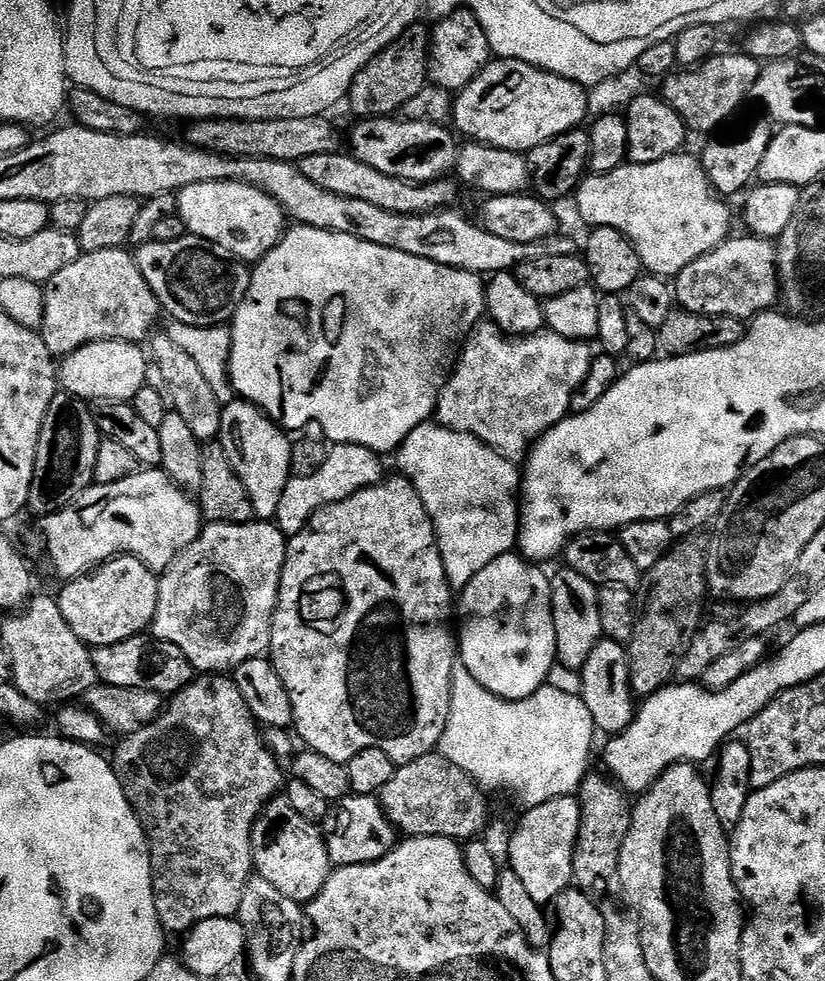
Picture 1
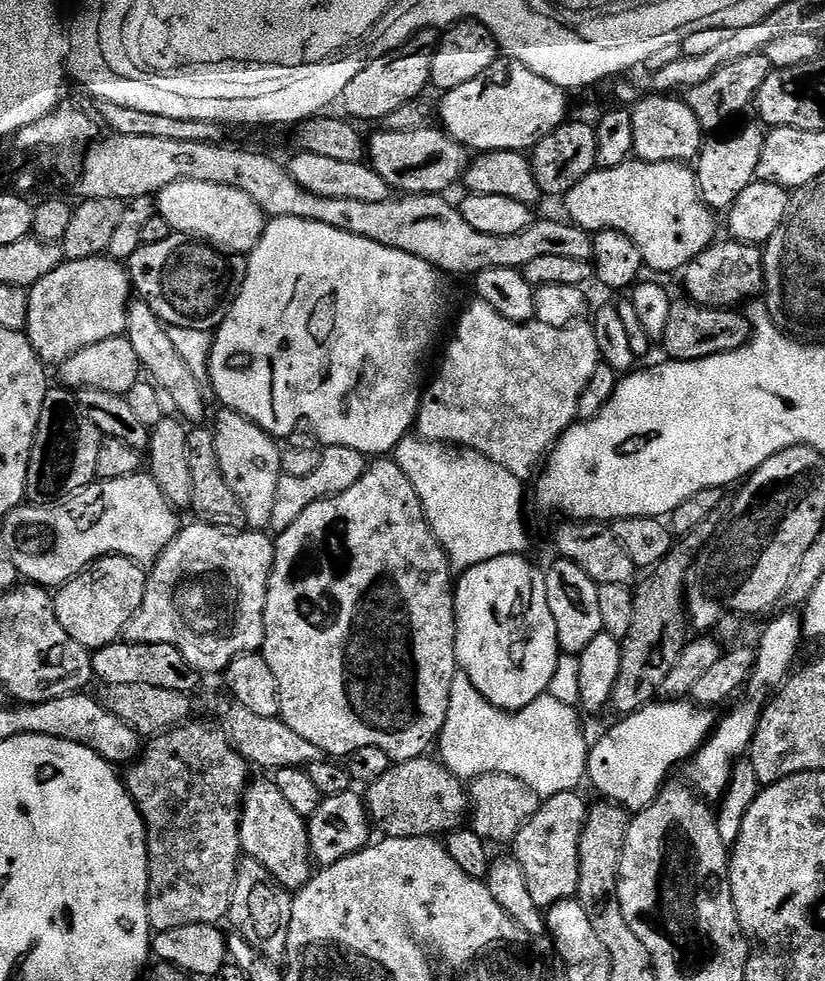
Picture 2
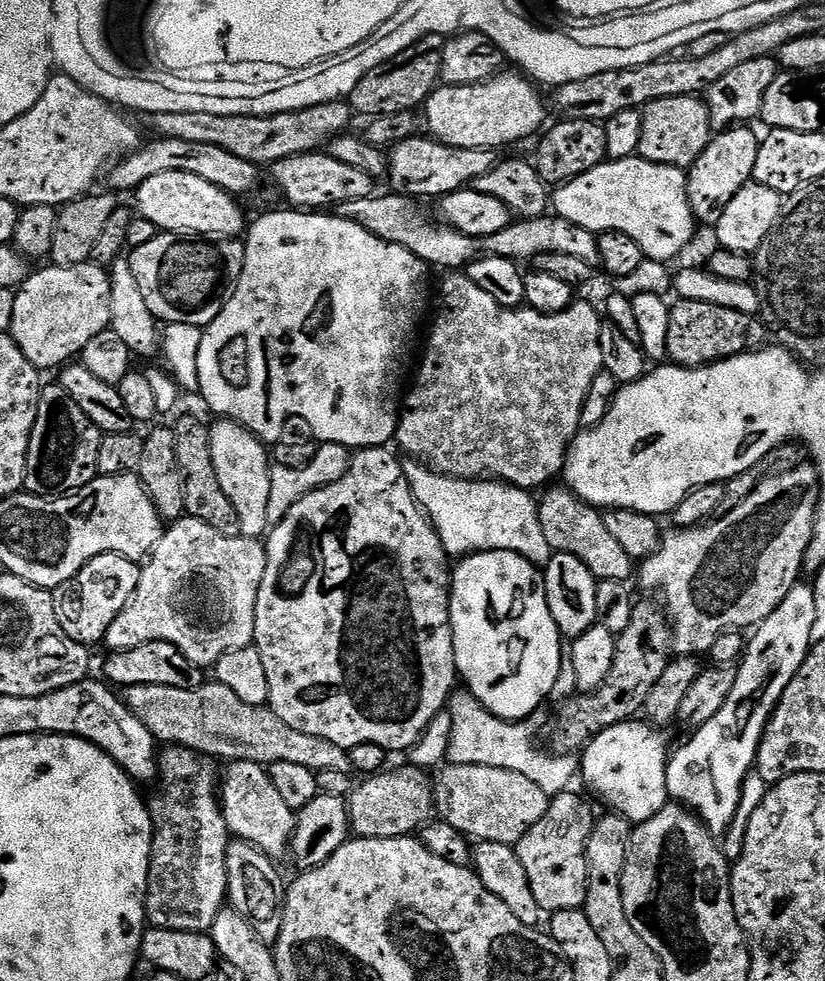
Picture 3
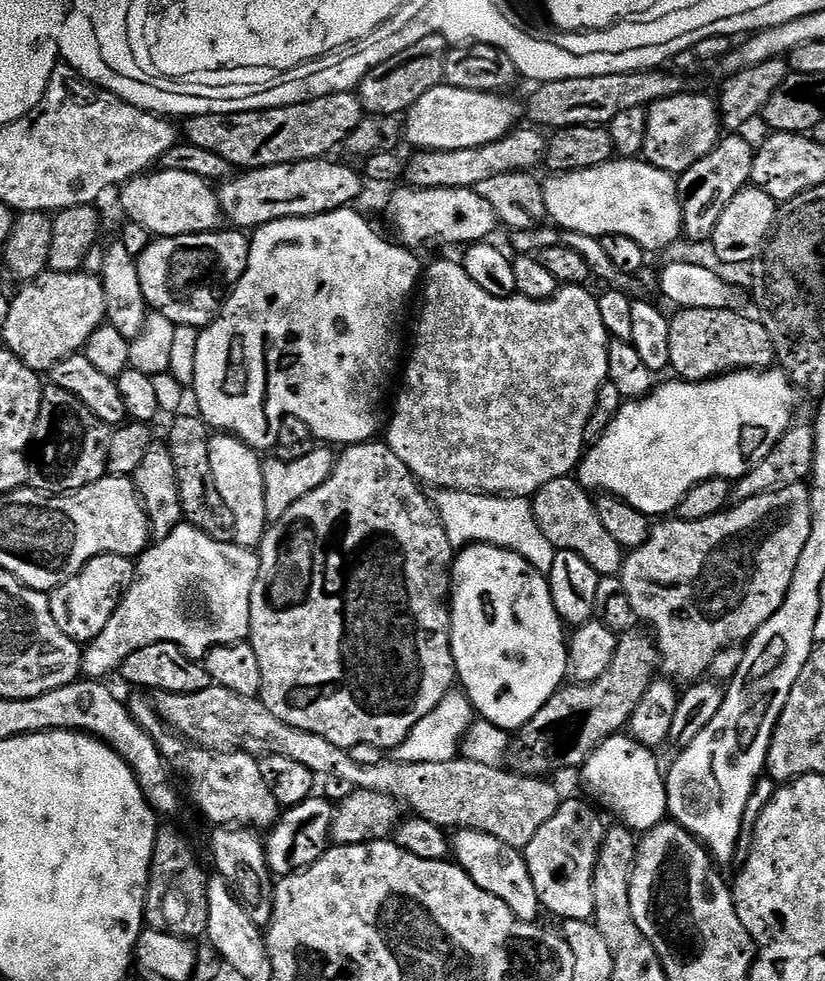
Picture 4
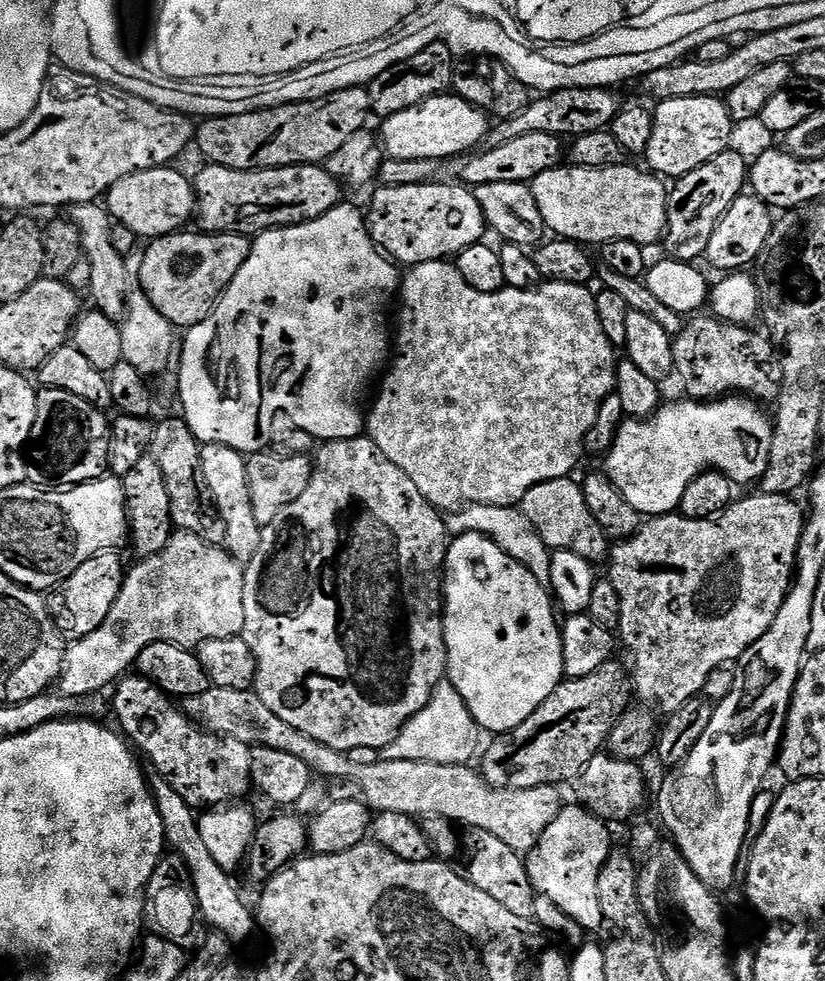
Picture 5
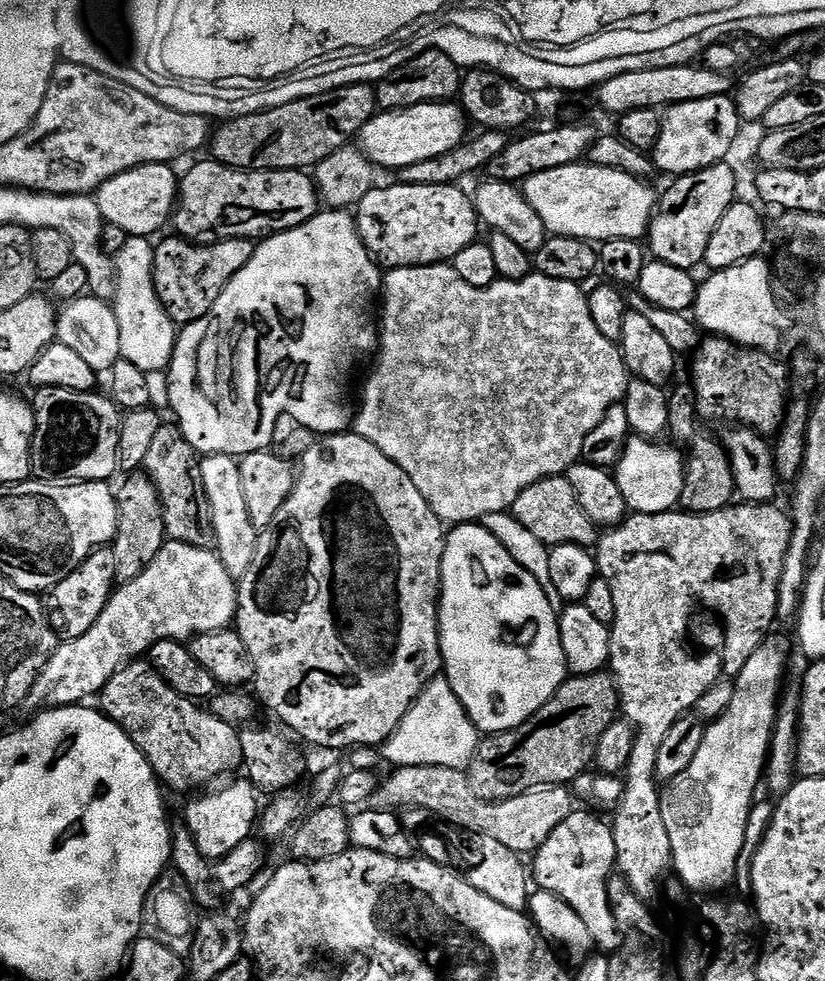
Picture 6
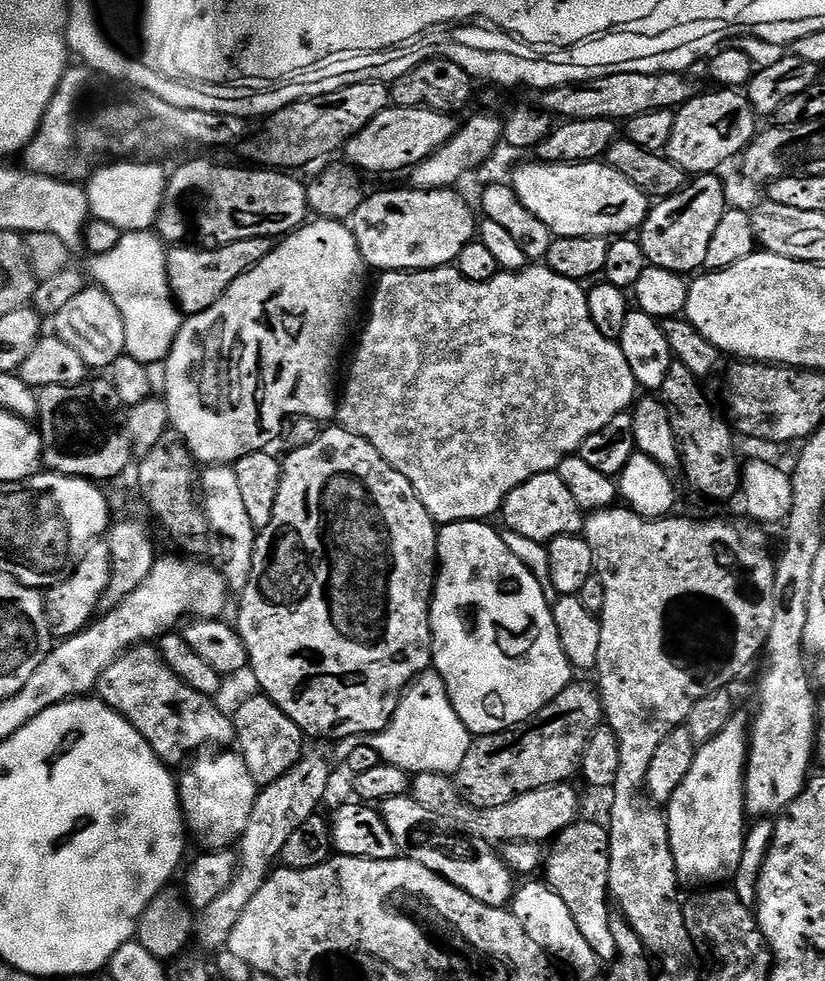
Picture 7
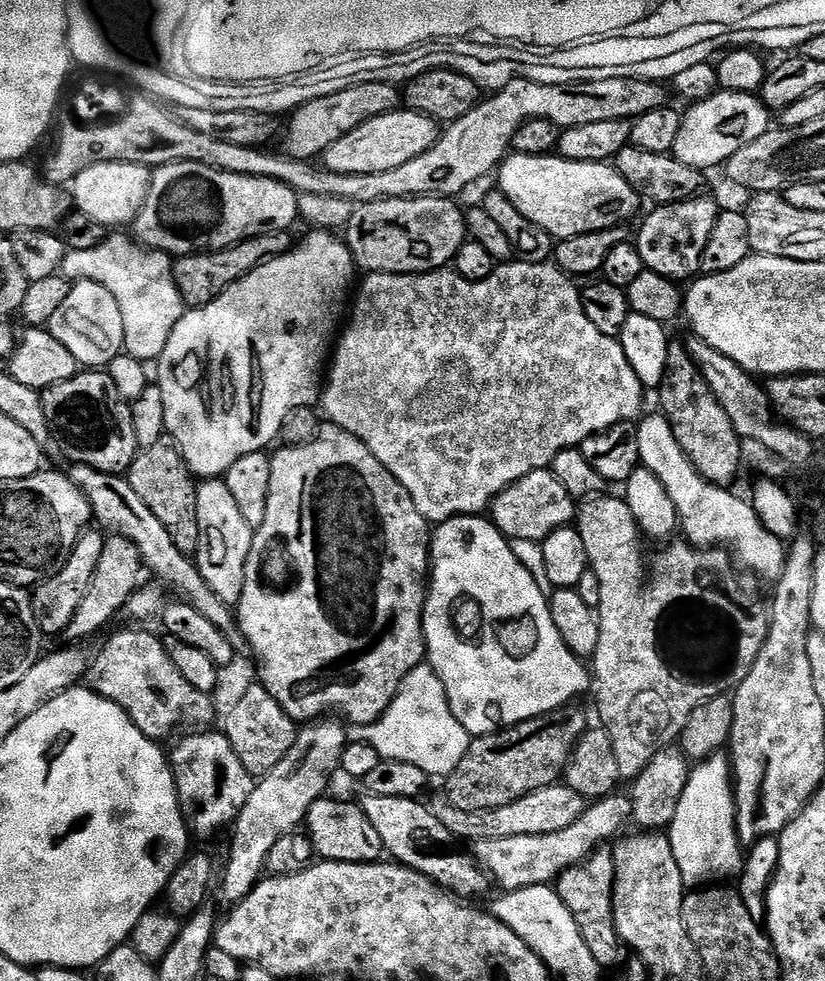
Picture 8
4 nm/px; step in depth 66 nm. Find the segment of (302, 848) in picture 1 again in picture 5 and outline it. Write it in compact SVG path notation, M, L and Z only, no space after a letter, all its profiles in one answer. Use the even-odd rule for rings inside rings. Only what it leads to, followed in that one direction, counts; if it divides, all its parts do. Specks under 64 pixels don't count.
M128 674L123 677L115 685L114 691L116 693L113 694L112 700L110 696L110 708L116 711L116 720L120 723L119 731L123 733L125 737L130 741L131 747L135 749L137 753L141 757L142 755L145 756L146 759L152 763L152 772L155 773L157 776L161 776L162 778L166 778L166 782L170 782L171 788L174 789L174 794L178 794L178 798L182 798L182 802L186 802L189 804L192 809L196 810L199 809L200 800L204 804L204 806L228 806L231 805L233 802L240 802L244 795L247 794L248 788L249 792L250 789L253 787L252 782L252 771L250 770L250 758L252 757L252 748L249 747L247 744L243 744L242 742L238 742L238 738L230 738L229 736L217 736L214 732L206 732L203 728L200 727L199 724L194 724L192 720L181 710L179 707L176 708L173 701L170 699L167 692L164 692L158 685L154 682L150 682L145 678L145 676L141 676L139 674Z

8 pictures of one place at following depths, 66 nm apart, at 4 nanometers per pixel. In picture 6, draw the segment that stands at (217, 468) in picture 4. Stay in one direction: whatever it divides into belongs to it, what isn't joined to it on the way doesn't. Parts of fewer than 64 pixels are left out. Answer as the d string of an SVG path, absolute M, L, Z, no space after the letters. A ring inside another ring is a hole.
M226 454L204 456L200 462L200 469L202 486L206 486L206 498L210 502L210 514L216 535L214 551L230 575L242 577L246 574L246 570L250 570L250 562L254 562L258 529L254 526L254 522L250 522L246 497L242 495L240 460Z

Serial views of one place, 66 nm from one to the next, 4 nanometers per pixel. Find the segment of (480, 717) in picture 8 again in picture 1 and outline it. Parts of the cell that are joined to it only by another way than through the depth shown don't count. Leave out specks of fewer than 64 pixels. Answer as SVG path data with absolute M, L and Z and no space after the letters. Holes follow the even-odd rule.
M509 554L507 556L499 556L494 558L494 562L490 562L490 566L486 566L486 570L478 570L478 574L474 574L474 578L462 590L461 598L458 600L458 612L464 615L464 625L458 628L458 660L459 663L466 666L466 670L470 670L470 674L474 674L474 678L478 682L482 682L482 686L486 686L486 690L490 690L490 694L500 696L504 700L521 700L530 694L534 694L539 688L545 687L549 683L548 675L552 672L552 667L557 667L556 659L556 635L554 634L554 618L552 617L552 582L549 573L543 572L543 567L537 566L535 563L524 559L520 554Z

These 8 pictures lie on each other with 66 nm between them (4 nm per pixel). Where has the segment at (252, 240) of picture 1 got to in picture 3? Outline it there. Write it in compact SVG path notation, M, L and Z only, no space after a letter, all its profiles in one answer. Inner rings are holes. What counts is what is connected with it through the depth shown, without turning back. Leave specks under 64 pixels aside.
M157 174L155 178L142 182L142 186L134 193L134 199L134 208L138 215L154 222L160 232L178 232L191 234L196 238L220 240L240 238L246 232L244 212L240 209L241 201L218 186L210 186L210 182L198 178L198 174Z

